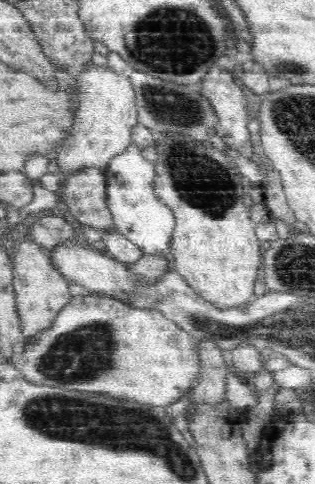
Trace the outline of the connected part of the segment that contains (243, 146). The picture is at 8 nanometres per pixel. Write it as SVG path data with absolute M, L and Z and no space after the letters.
M213 66L209 69L209 73L203 77L199 92L211 102L211 106L219 118L219 123L215 125L216 134L221 137L227 147L234 149L239 157L250 158L253 155L253 148L251 135L247 131L247 121L249 121L247 99L245 99L241 87L235 83L235 80L231 77L231 68L224 70L219 66Z

